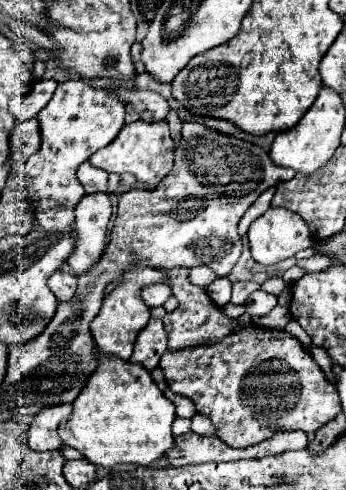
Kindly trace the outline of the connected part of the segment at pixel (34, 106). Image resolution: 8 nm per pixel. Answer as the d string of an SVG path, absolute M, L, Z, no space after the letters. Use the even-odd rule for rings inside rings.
M49 79L49 81L35 81L31 91L21 97L19 101L11 101L11 113L17 121L27 121L27 119L33 119L53 97L57 89L57 81Z

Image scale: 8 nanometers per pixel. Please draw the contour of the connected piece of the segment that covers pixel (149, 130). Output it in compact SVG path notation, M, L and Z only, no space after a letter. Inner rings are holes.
M135 121L125 125L119 135L115 137L115 141L111 141L111 145L99 149L99 153L95 153L89 163L107 171L107 173L133 173L137 177L137 181L155 187L159 185L159 181L171 171L171 165L175 161L173 157L173 139L171 139L171 131L167 123L147 123L147 121Z

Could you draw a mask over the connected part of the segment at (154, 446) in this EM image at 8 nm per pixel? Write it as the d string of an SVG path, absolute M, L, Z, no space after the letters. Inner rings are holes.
M95 351L95 361L99 361L99 365L95 367L95 373L91 373L91 379L87 379L83 393L79 393L79 397L73 401L71 417L63 421L63 425L59 425L57 429L63 445L77 449L85 459L99 467L115 467L119 463L147 467L153 461L161 459L165 451L173 447L171 423L175 419L175 405L159 391L149 371L143 369L139 363L123 361L119 357L103 355L99 351Z

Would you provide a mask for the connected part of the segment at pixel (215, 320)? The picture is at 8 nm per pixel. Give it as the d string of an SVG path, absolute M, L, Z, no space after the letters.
M159 269L159 271L163 271L169 277L167 285L171 287L173 297L177 297L177 301L179 301L179 307L173 313L163 317L163 325L167 329L171 351L177 351L183 347L193 347L193 345L209 345L211 341L227 337L227 333L245 329L245 325L241 325L237 319L229 317L217 303L213 303L205 289L201 289L189 281L189 269Z

